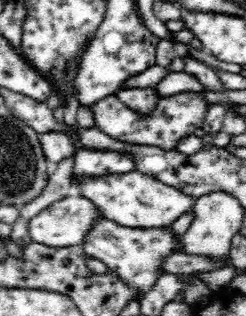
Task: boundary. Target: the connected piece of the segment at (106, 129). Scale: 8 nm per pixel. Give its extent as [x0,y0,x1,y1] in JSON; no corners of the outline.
[92,92,211,150]

